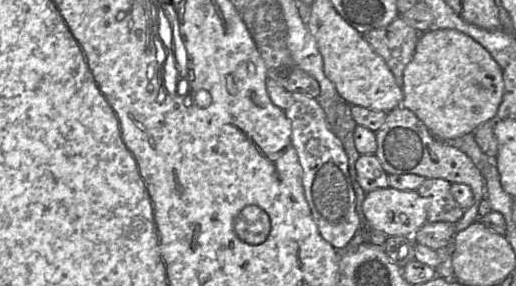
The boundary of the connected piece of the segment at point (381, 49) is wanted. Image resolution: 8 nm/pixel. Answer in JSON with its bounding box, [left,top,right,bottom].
[362,16,420,87]

